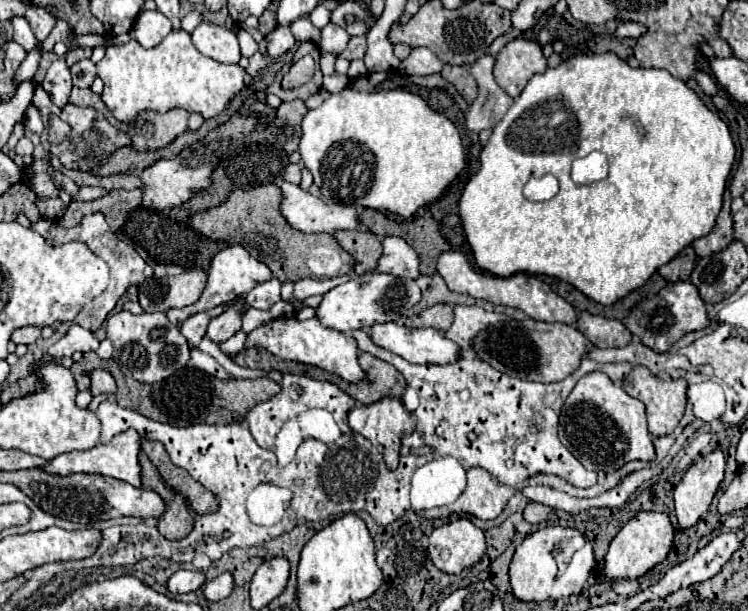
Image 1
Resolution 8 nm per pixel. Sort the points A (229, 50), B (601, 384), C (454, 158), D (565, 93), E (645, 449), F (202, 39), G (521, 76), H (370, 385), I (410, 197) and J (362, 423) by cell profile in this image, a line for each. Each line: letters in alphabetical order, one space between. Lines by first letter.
A F
B E
C I
D
G
H
J

